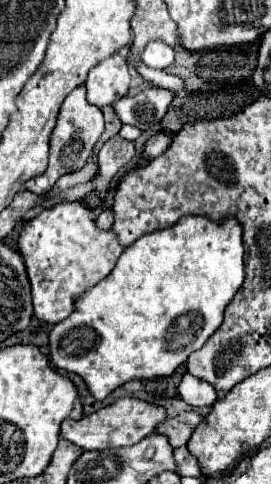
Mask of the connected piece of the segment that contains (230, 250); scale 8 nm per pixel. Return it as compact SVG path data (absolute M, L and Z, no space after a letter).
M185 216L177 224L173 224L165 230L155 230L151 234L141 236L137 242L133 242L131 246L127 246L123 250L123 254L119 256L115 268L111 270L111 274L107 278L103 278L97 286L93 286L85 296L75 298L75 310L69 314L69 318L65 318L53 326L53 330L49 332L49 362L51 362L51 366L59 372L63 370L63 372L73 372L73 374L81 376L87 384L87 390L91 392L91 396L95 400L105 400L113 390L117 390L119 386L123 386L131 380L153 380L153 378L171 376L189 358L189 354L203 348L203 344L209 340L209 336L221 326L225 306L233 300L235 292L243 284L243 276L245 276L243 256L245 256L245 250L243 250L241 226L237 226L237 222L233 218L229 218L223 226L221 224L217 226L215 222L211 222L205 216L203 218L201 216Z

